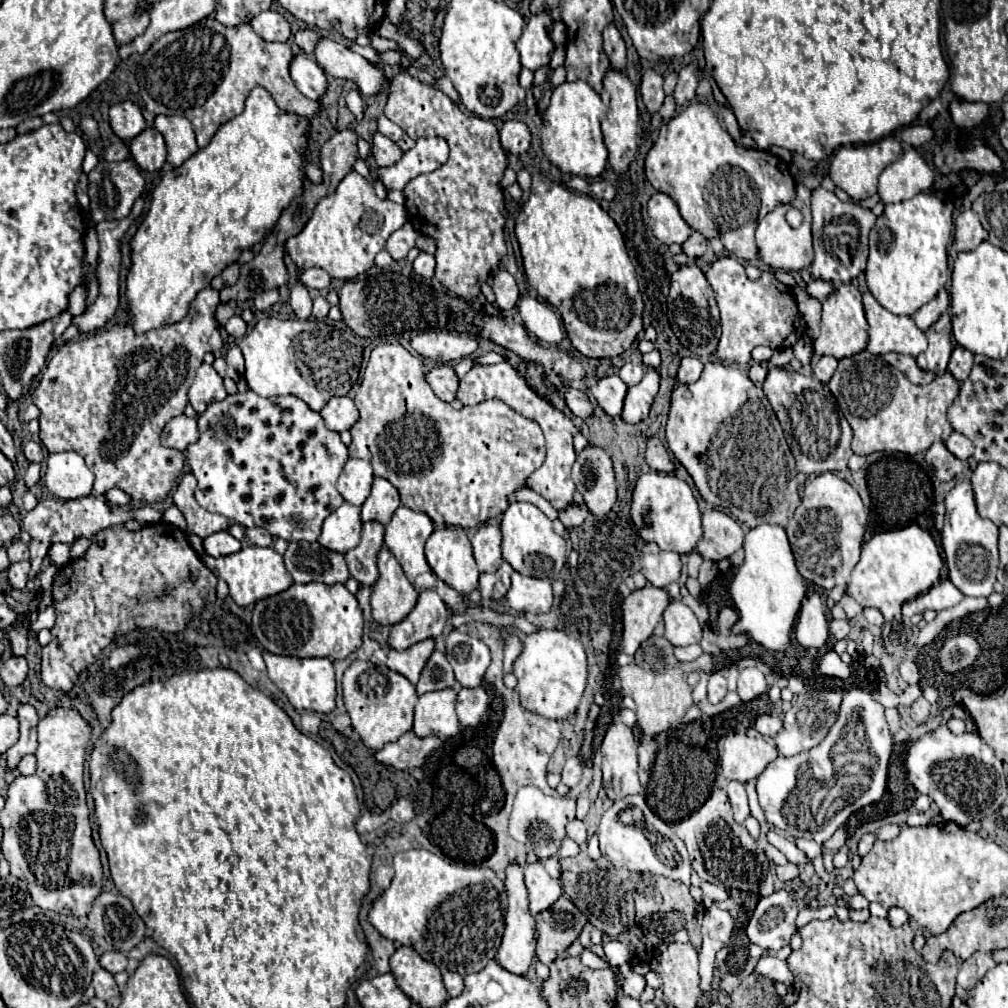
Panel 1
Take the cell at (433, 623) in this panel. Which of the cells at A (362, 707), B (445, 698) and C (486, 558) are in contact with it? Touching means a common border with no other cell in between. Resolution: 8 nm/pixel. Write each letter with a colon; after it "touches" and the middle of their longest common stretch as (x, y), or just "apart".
A: apart
B: apart
C: apart

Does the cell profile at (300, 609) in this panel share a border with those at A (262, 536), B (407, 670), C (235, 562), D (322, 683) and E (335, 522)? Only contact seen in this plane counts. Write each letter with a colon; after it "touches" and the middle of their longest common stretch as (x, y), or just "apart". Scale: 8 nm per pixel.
A: apart
B: apart
C: touches (272, 595)
D: touches (298, 656)
E: apart

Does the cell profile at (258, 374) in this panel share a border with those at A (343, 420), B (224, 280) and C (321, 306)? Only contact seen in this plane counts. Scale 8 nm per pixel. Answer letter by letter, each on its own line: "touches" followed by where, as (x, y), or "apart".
A: touches (334, 396)
B: apart
C: touches (317, 319)

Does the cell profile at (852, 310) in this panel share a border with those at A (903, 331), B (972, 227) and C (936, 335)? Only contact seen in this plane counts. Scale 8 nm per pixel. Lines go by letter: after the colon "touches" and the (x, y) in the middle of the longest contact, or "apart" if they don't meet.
A: touches (866, 321)
B: apart
C: apart

